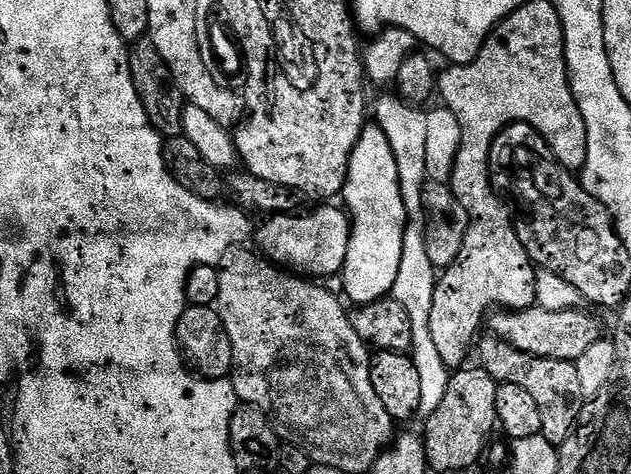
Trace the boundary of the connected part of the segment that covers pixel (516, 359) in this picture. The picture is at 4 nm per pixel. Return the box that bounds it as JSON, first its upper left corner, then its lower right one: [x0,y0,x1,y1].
[477,336,585,448]

